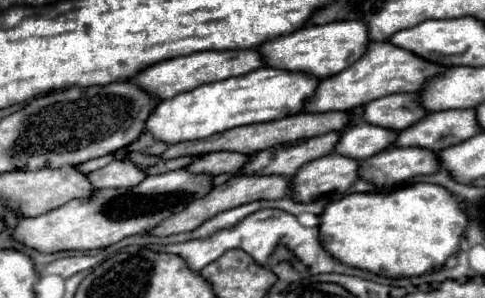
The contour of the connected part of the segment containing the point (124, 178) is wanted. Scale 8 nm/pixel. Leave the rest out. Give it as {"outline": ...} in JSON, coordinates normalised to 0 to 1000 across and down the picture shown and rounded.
{"outline":[[[233,540],[192,581],[179,581],[192,634],[266,634],[291,614],[303,587],[270,540]]]}

